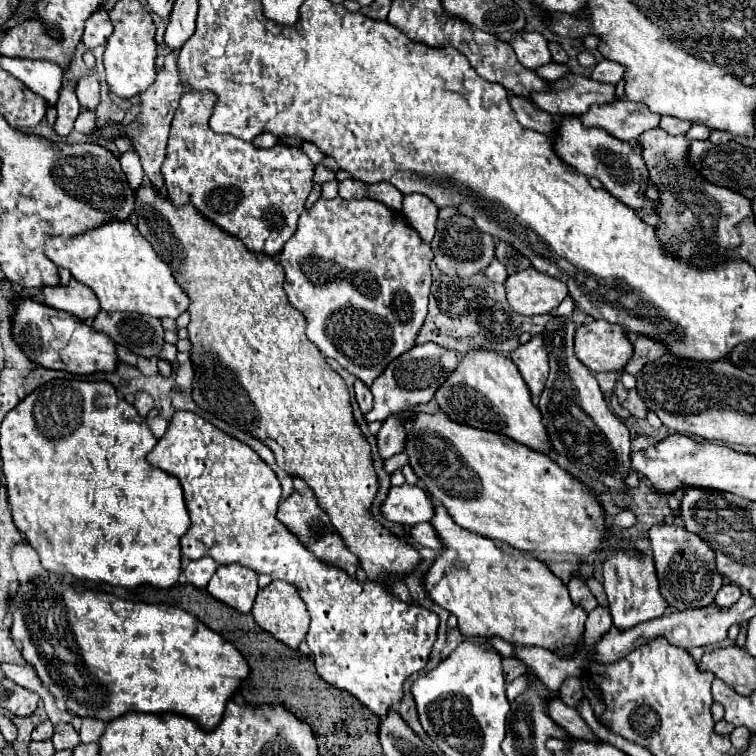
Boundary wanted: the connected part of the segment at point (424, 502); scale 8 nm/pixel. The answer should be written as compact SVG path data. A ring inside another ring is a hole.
M400 485L390 487L388 499L382 505L382 513L388 521L402 523L402 525L418 525L432 519L434 503L430 495L418 485Z

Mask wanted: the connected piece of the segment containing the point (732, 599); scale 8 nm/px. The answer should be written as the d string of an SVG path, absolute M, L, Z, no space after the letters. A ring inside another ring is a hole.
M734 583L722 585L720 591L718 591L718 595L716 595L716 605L718 607L732 607L740 599L740 595L742 595L742 591Z

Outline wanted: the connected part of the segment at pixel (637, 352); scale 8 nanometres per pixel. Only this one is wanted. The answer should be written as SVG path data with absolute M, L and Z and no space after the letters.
M636 335L632 345L634 345L634 355L626 365L626 371L630 375L636 375L646 363L658 359L660 355L664 355L668 351L664 347L664 343L656 343L656 339L648 339L646 335Z

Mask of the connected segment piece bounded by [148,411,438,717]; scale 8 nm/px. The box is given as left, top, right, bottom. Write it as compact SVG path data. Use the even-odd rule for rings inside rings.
M176 411L170 419L166 433L148 453L148 463L178 477L182 483L186 509L192 519L190 529L180 539L184 557L200 559L208 555L216 545L216 563L240 563L254 569L256 573L266 573L272 579L284 579L292 583L304 599L312 617L306 643L310 647L310 653L314 655L318 675L332 687L354 695L378 717L384 717L392 705L400 703L402 683L426 665L432 645L436 641L438 615L434 611L428 611L420 605L408 605L398 597L390 595L382 585L376 585L370 579L360 581L356 577L350 577L340 567L328 565L316 555L312 555L276 519L282 489L274 471L248 445L226 435L200 415L190 411Z

